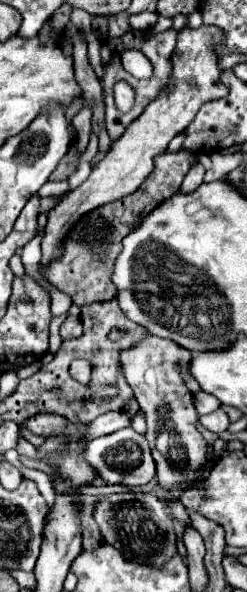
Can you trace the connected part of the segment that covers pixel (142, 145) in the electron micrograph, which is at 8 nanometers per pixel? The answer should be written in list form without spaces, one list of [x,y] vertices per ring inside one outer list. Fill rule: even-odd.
[[[200,26],[200,28],[182,28],[176,44],[176,52],[172,56],[174,72],[170,76],[170,84],[166,92],[162,92],[154,102],[148,104],[144,114],[140,114],[128,130],[112,142],[108,154],[100,160],[100,164],[92,170],[88,180],[68,192],[54,210],[48,212],[48,224],[44,230],[42,238],[42,262],[48,264],[52,258],[56,258],[58,244],[64,238],[64,232],[72,228],[72,224],[84,214],[90,212],[92,208],[98,208],[100,204],[108,204],[112,200],[120,200],[128,194],[132,194],[144,178],[152,172],[154,168],[154,156],[166,150],[168,142],[182,132],[196,116],[202,104],[208,100],[218,100],[228,94],[226,86],[220,82],[220,68],[218,68],[218,56],[216,56],[216,46],[224,42],[224,32],[216,26]]]

